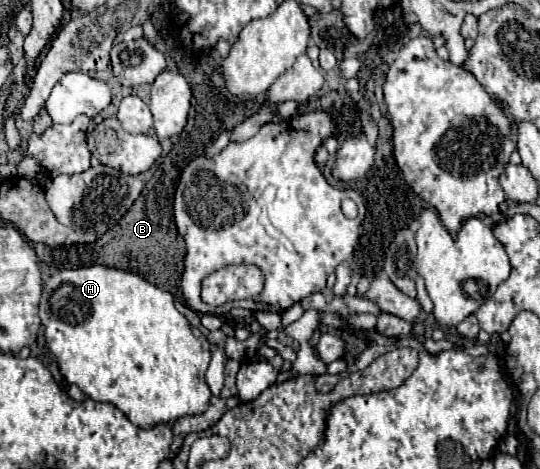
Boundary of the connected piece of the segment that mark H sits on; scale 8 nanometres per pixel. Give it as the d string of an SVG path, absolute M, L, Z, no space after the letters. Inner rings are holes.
M91 265L91 267L81 267L81 269L63 269L63 271L57 271L55 275L51 275L51 279L43 287L41 305L39 305L39 317L41 317L43 325L45 325L47 347L55 355L65 381L75 383L85 393L85 397L89 397L93 401L115 403L129 417L129 421L133 425L149 429L149 427L155 427L159 423L175 423L179 417L199 415L199 413L203 413L209 407L211 391L209 391L209 385L205 383L205 371L207 371L207 365L209 365L209 359L211 359L211 351L209 351L207 337L197 327L191 327L191 323L175 309L173 295L169 291L163 291L163 289L151 285L143 277L139 277L135 273L121 271L121 269L103 267L103 265Z

